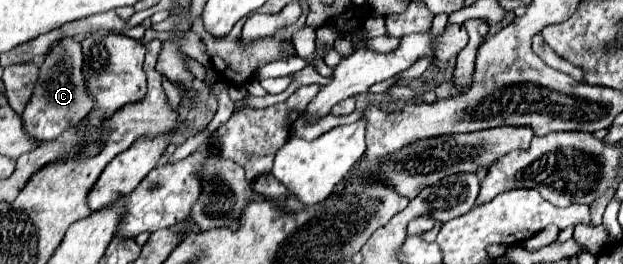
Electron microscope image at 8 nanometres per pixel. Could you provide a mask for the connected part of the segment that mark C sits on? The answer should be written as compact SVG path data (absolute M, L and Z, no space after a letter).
M63 38L59 40L59 46L49 50L41 64L41 74L35 86L35 96L31 98L31 104L27 104L21 120L23 120L23 130L31 140L45 142L77 120L81 120L89 108L91 108L91 96L87 96L85 80L83 80L83 56L81 56L81 44L75 38Z

